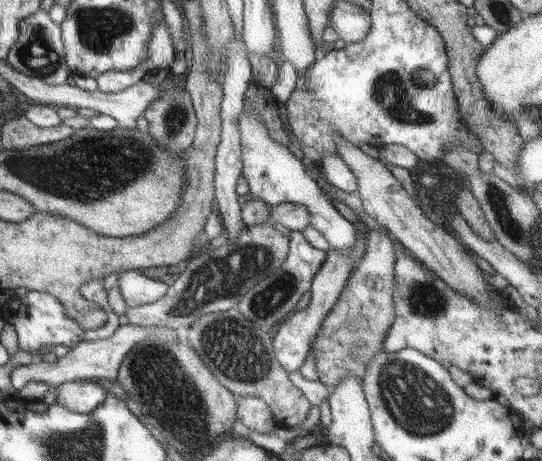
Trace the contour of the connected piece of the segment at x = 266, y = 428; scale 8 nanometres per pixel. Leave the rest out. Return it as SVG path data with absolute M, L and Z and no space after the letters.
M240 397L238 399L238 421L256 433L272 433L278 427L270 407L258 397Z

